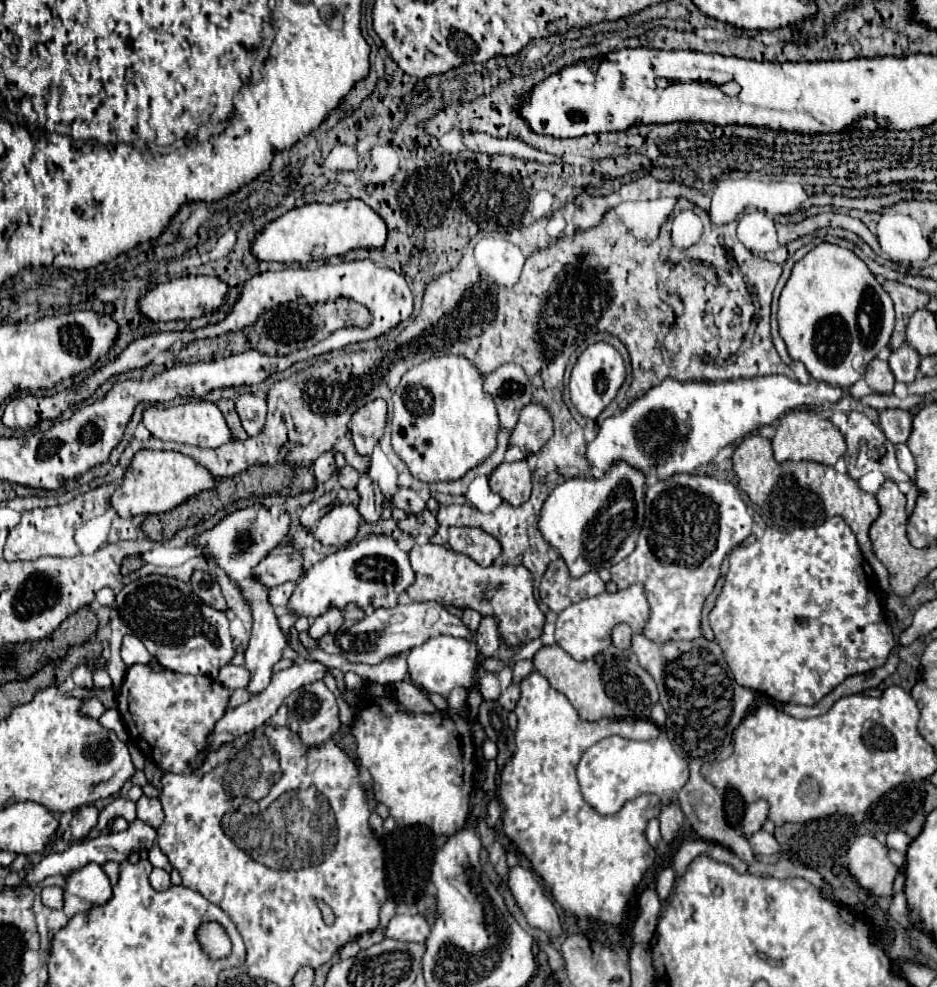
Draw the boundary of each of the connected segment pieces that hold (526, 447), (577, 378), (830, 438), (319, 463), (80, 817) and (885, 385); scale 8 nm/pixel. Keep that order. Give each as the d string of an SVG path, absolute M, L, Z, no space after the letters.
M529 402L523 408L519 422L511 432L509 444L517 446L525 454L539 454L539 450L551 436L553 436L551 412L543 404Z
M605 342L591 344L583 350L583 354L577 358L577 362L573 366L571 382L569 382L571 402L579 410L581 416L595 420L617 396L617 390L621 388L623 380L625 380L625 364L623 364L619 352L611 344L605 344Z
M791 410L777 420L777 432L773 436L773 454L775 460L779 462L811 460L811 462L835 466L835 462L843 458L845 452L847 452L847 444L841 430L831 420L819 416L813 410Z
M329 450L325 454L321 454L315 462L313 462L313 472L315 472L315 478L319 484L327 482L333 474L335 474L337 466L335 466L335 452Z
M83 806L79 810L73 812L73 820L71 820L71 836L75 840L83 840L91 828L97 824L97 808L95 806Z
M873 358L869 362L867 372L865 372L865 380L867 380L869 388L877 394L893 392L893 386L895 386L895 376L893 376L889 364L885 360L879 360L879 358Z

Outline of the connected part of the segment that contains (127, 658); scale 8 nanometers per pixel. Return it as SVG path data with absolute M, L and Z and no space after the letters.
M125 636L123 644L121 644L121 658L125 662L125 666L133 666L133 664L143 664L149 666L153 672L161 672L165 670L159 660L155 656L151 656L147 652L147 648L143 646L143 642L135 636Z

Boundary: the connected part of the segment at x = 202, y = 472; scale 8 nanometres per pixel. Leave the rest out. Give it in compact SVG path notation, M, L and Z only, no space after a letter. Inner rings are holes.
M139 450L129 468L125 470L125 480L115 488L109 498L109 506L121 516L131 518L137 514L161 514L183 500L199 494L201 490L209 490L215 486L215 476L211 476L205 468L199 468L195 460L183 456L181 452L161 452L161 450Z

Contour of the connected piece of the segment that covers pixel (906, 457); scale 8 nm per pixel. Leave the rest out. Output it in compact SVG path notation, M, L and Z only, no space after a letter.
M897 444L895 450L897 450L899 466L903 468L903 472L907 472L907 474L911 476L911 480L915 480L915 478L913 478L913 476L915 476L915 462L913 462L913 456L911 456L907 444Z

